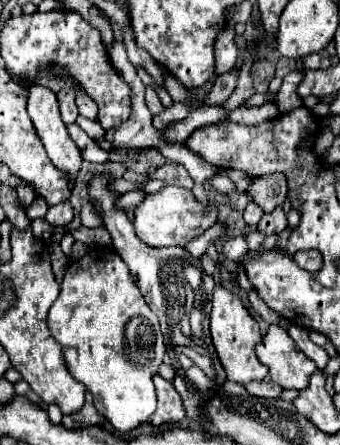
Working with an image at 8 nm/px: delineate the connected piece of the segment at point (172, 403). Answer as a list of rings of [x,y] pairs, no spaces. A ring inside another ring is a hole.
[[[153,375],[153,383],[157,389],[157,409],[151,415],[149,425],[159,427],[163,423],[179,423],[185,417],[185,409],[181,405],[181,397],[175,391],[173,383],[165,381],[161,375]]]

